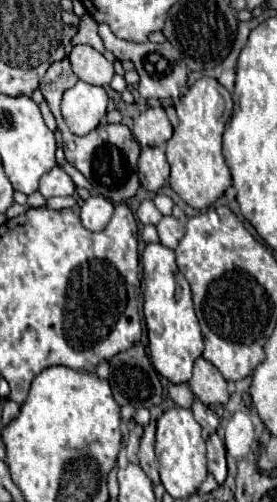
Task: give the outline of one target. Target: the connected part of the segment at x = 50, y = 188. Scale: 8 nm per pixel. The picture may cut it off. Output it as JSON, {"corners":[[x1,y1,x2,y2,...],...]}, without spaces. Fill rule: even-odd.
{"corners":[[52,167,40,179,40,193,46,199,54,197,54,195,68,197,68,195,74,195,74,191,76,191,76,185,72,183,72,179,60,167]]}

